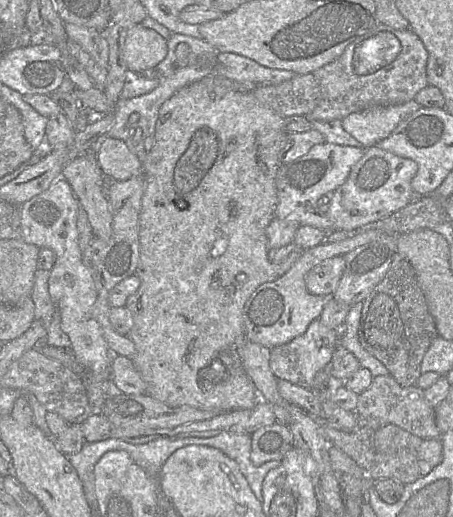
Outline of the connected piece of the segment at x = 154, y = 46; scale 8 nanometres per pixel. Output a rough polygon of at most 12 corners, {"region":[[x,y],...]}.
{"region":[[142,25],[127,34],[128,70],[154,69],[168,53],[167,40]]}

